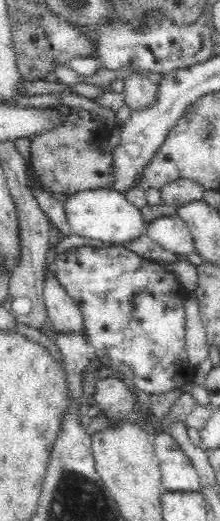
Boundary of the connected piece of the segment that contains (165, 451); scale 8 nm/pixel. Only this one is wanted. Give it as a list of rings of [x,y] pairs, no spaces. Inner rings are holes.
[[[158,430],[152,436],[152,444],[160,462],[164,488],[169,492],[197,492],[200,488],[198,472],[175,439]]]

